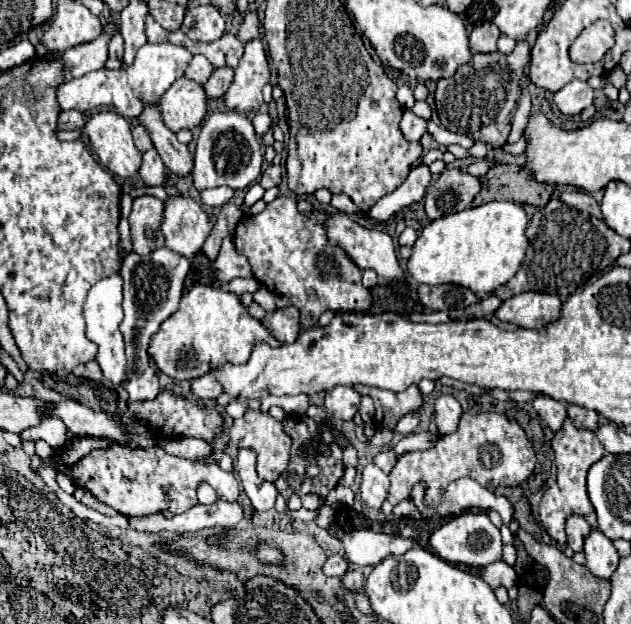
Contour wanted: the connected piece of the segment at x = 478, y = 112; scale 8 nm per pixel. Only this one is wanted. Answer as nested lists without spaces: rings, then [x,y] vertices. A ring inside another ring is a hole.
[[[516,43],[512,55],[474,53],[468,67],[460,67],[452,79],[440,79],[436,87],[436,111],[440,125],[448,131],[470,135],[476,143],[488,143],[492,149],[502,147],[510,135],[510,121],[518,107],[518,81],[530,61],[530,45]]]

